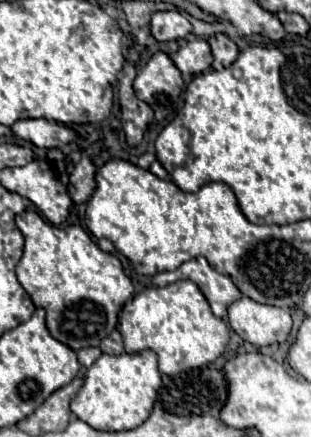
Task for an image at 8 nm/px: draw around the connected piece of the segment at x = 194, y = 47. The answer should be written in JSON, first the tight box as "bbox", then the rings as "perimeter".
{"bbox":[172,39,214,77],"perimeter":[[[194,39],[180,47],[178,53],[172,55],[172,61],[182,71],[184,77],[190,77],[210,69],[214,57],[210,55],[210,45],[204,39]]]}

